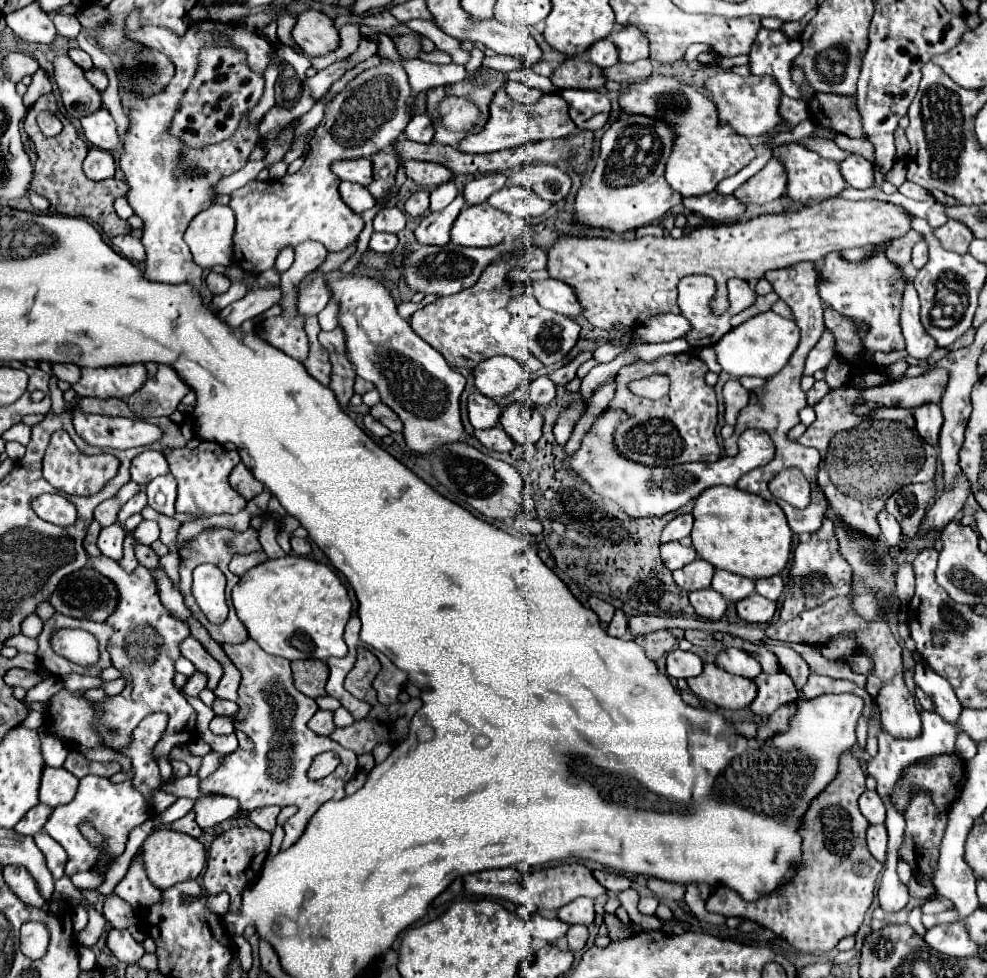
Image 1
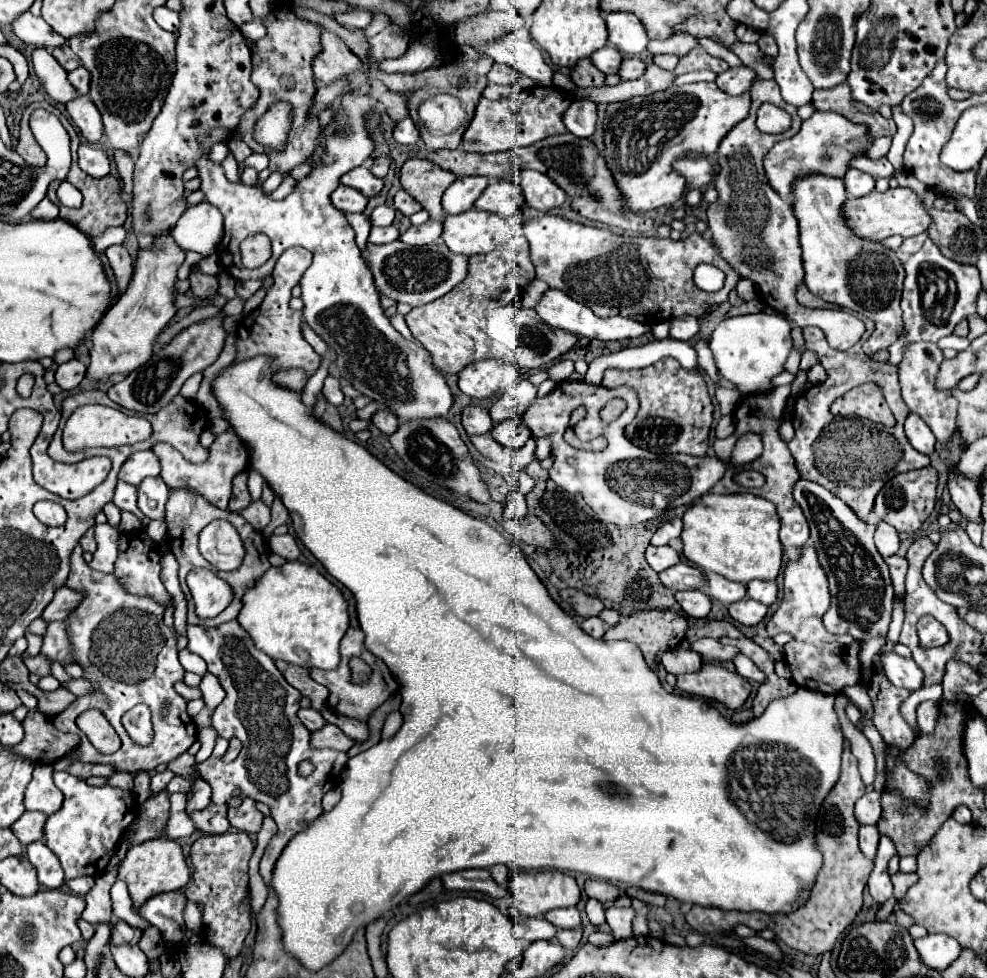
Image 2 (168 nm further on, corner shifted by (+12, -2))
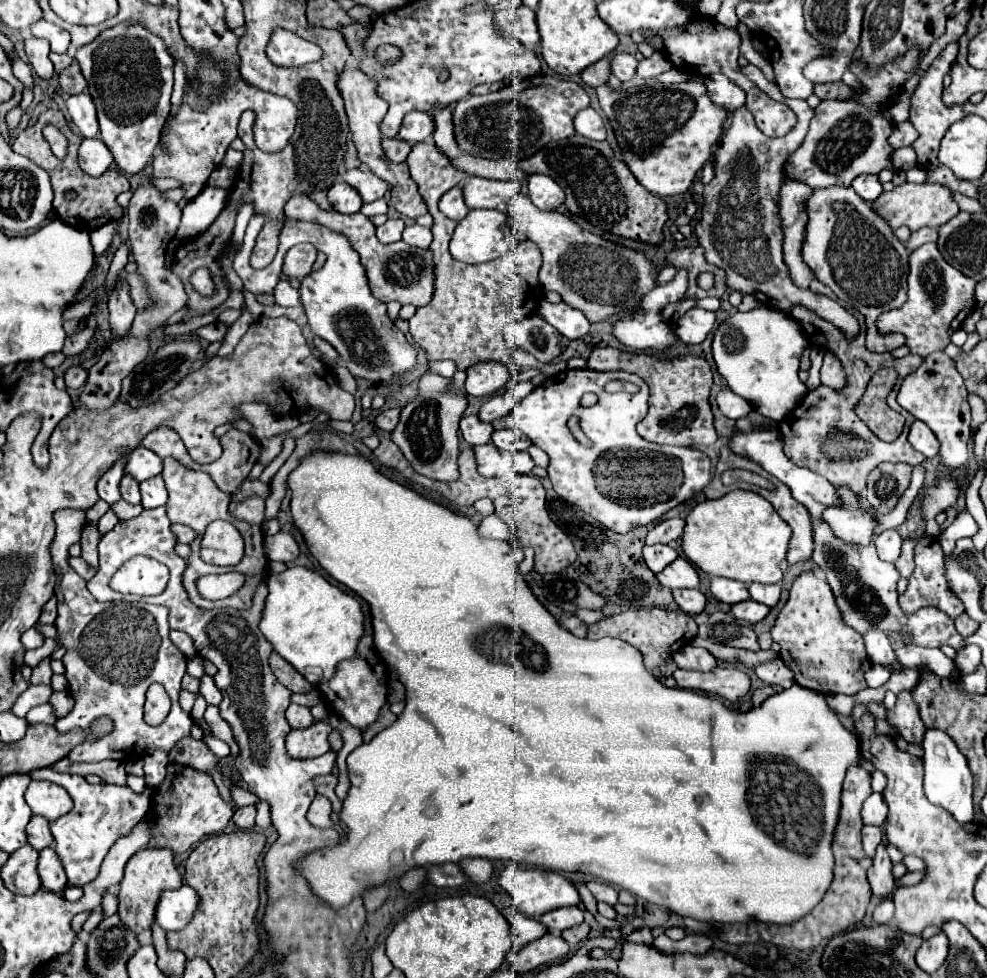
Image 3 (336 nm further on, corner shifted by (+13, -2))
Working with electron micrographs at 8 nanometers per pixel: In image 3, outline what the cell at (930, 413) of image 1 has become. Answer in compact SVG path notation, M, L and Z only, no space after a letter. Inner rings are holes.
M913 421L911 429L909 429L909 443L913 449L917 449L919 453L923 453L929 459L939 453L937 437L933 437L933 431L929 431L929 427L923 421Z

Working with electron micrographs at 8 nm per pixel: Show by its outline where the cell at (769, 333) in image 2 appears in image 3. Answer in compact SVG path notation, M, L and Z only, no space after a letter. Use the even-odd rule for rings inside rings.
M759 307L747 313L735 313L727 317L713 337L713 359L717 371L725 377L729 389L747 399L757 413L767 419L783 421L793 411L807 387L799 381L799 357L807 345L801 325L787 313L777 309Z

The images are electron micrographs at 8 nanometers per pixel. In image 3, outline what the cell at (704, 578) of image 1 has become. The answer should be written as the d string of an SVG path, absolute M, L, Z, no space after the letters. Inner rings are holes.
M677 557L671 565L667 565L661 573L657 573L657 579L661 585L669 589L693 589L699 587L699 575L697 569L683 557Z

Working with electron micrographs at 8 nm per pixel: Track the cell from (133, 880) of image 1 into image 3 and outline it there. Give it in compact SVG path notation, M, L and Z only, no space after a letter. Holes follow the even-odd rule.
M183 885L177 891L165 891L155 909L155 923L161 925L167 933L181 931L193 917L193 909L197 907L197 893Z

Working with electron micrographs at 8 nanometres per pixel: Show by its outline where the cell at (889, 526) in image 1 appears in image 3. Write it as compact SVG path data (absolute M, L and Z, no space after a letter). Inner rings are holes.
M887 529L883 531L877 539L875 539L875 547L877 547L877 553L883 561L887 563L893 563L899 553L901 553L901 545L903 545L903 539L901 535L895 531L895 529Z

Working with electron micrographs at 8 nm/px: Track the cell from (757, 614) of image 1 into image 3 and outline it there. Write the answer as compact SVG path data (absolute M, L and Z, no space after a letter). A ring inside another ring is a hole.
M747 599L747 601L741 601L741 603L731 605L731 613L737 619L749 621L749 623L757 623L757 621L761 621L769 613L769 607L763 605L763 603L757 603L753 599Z

